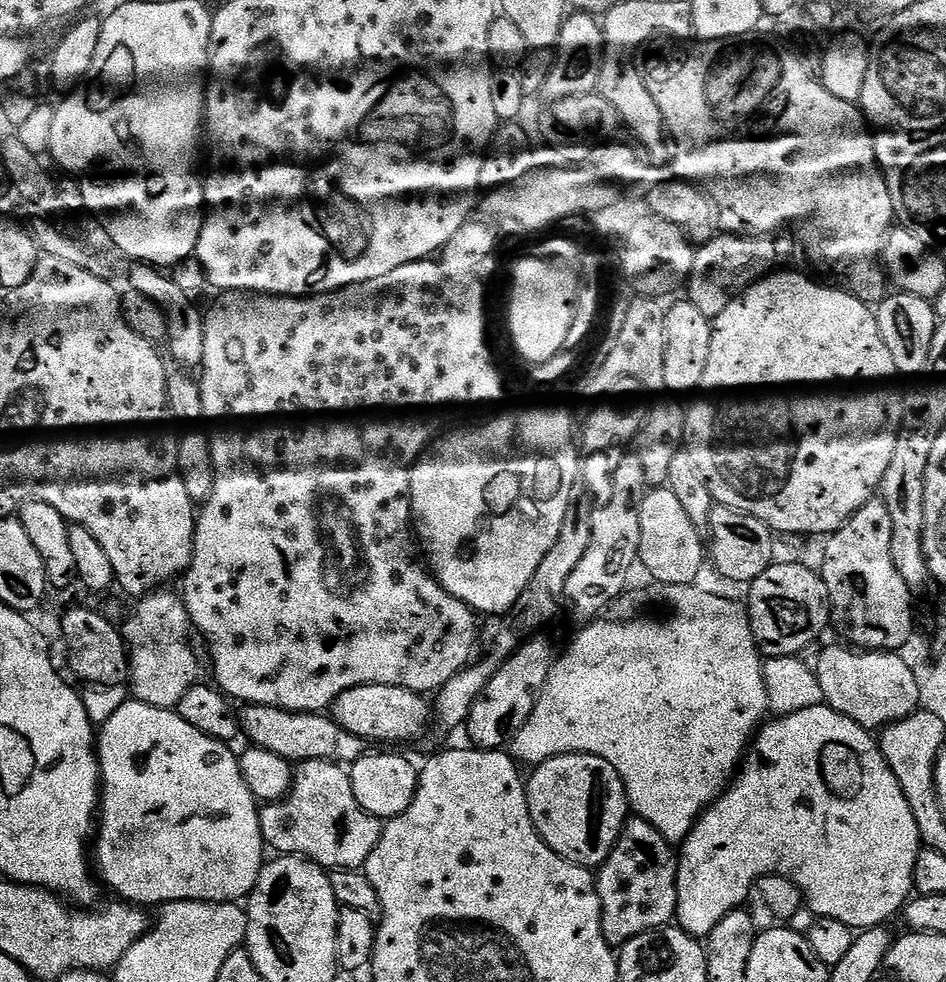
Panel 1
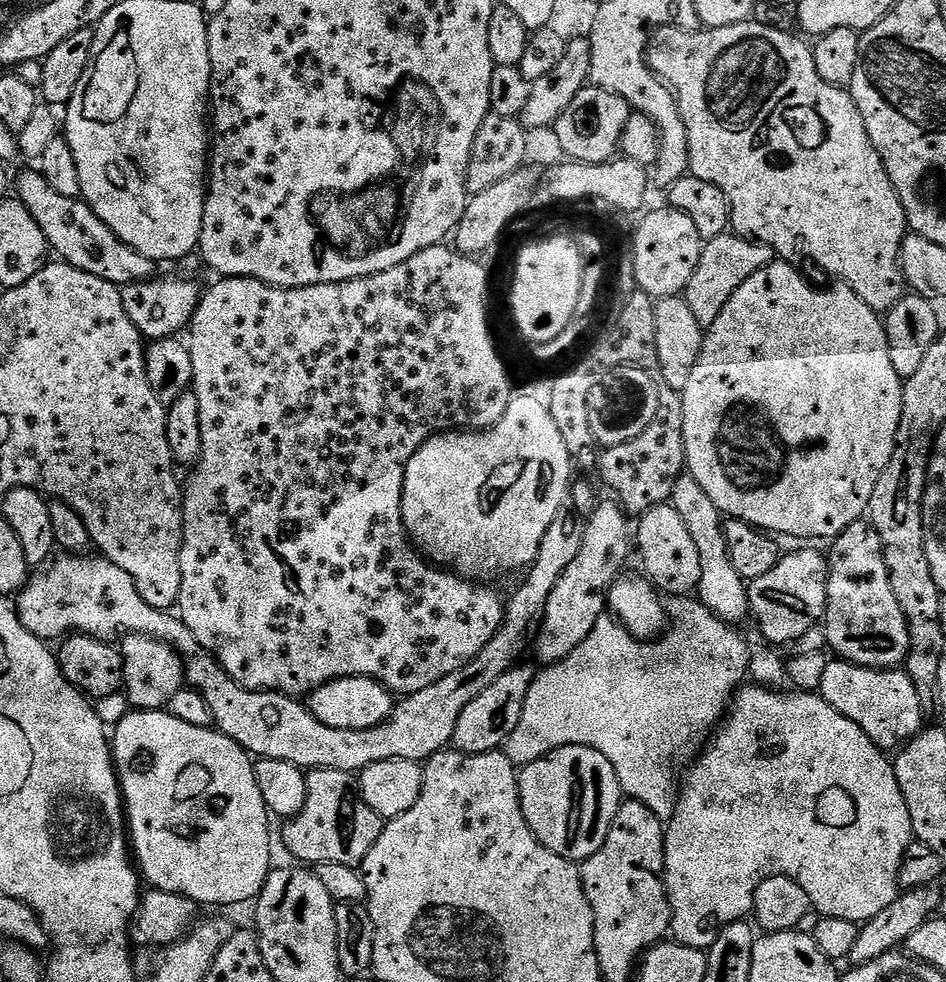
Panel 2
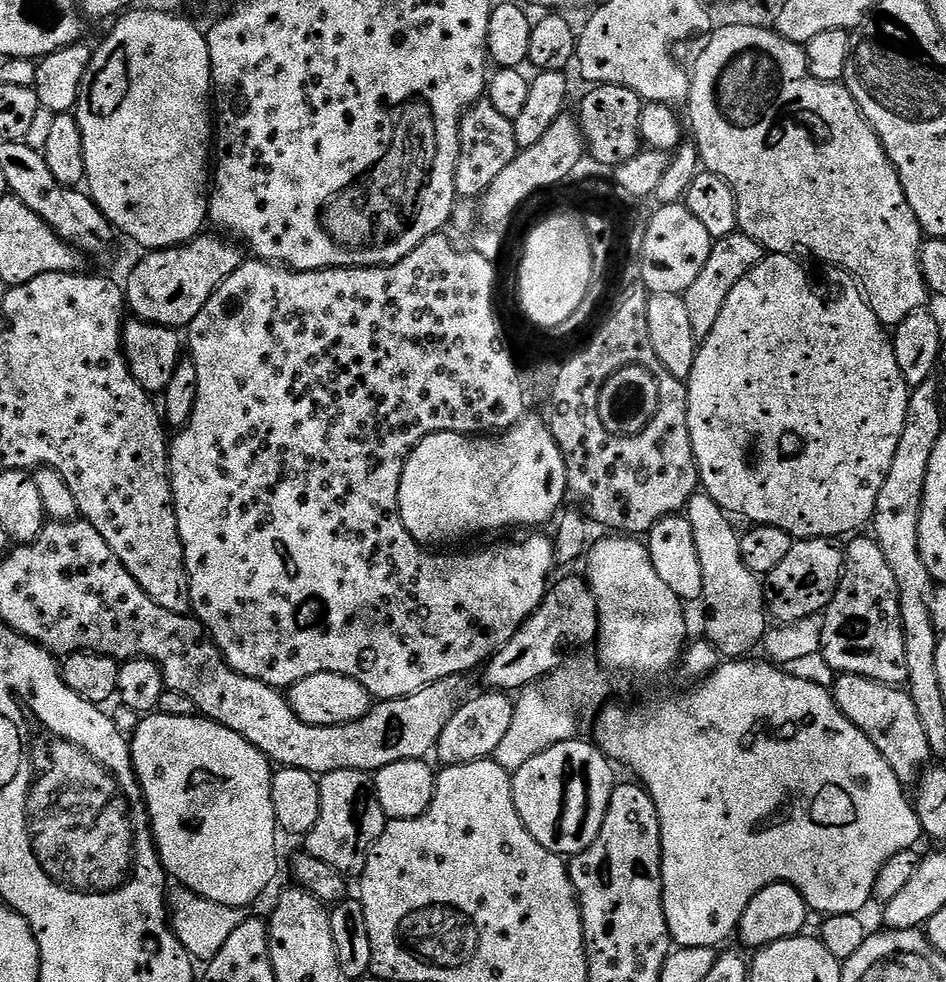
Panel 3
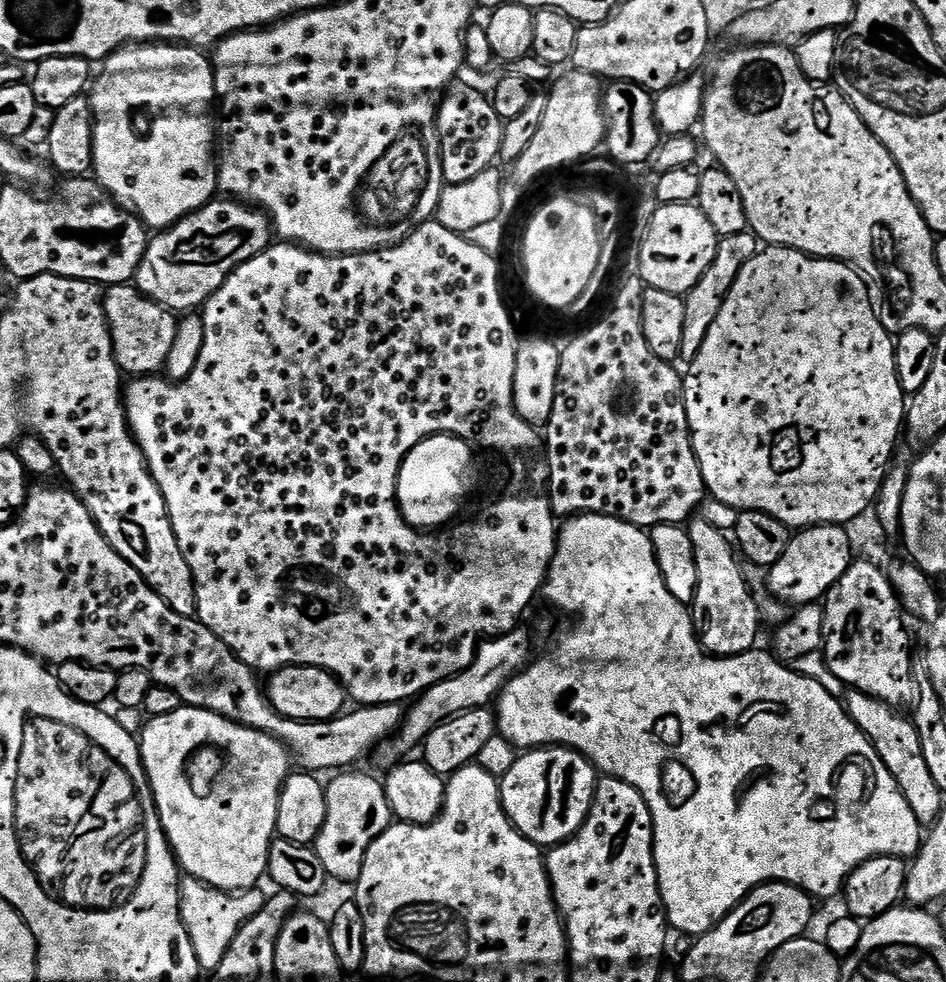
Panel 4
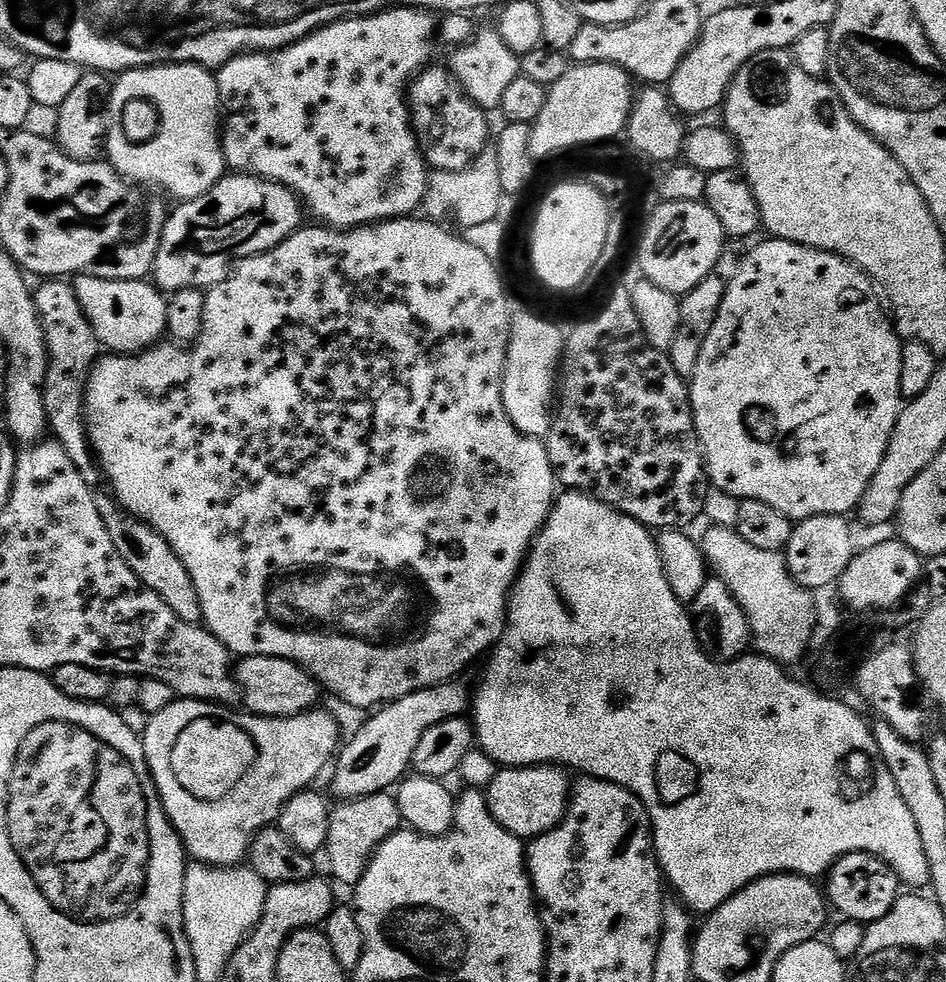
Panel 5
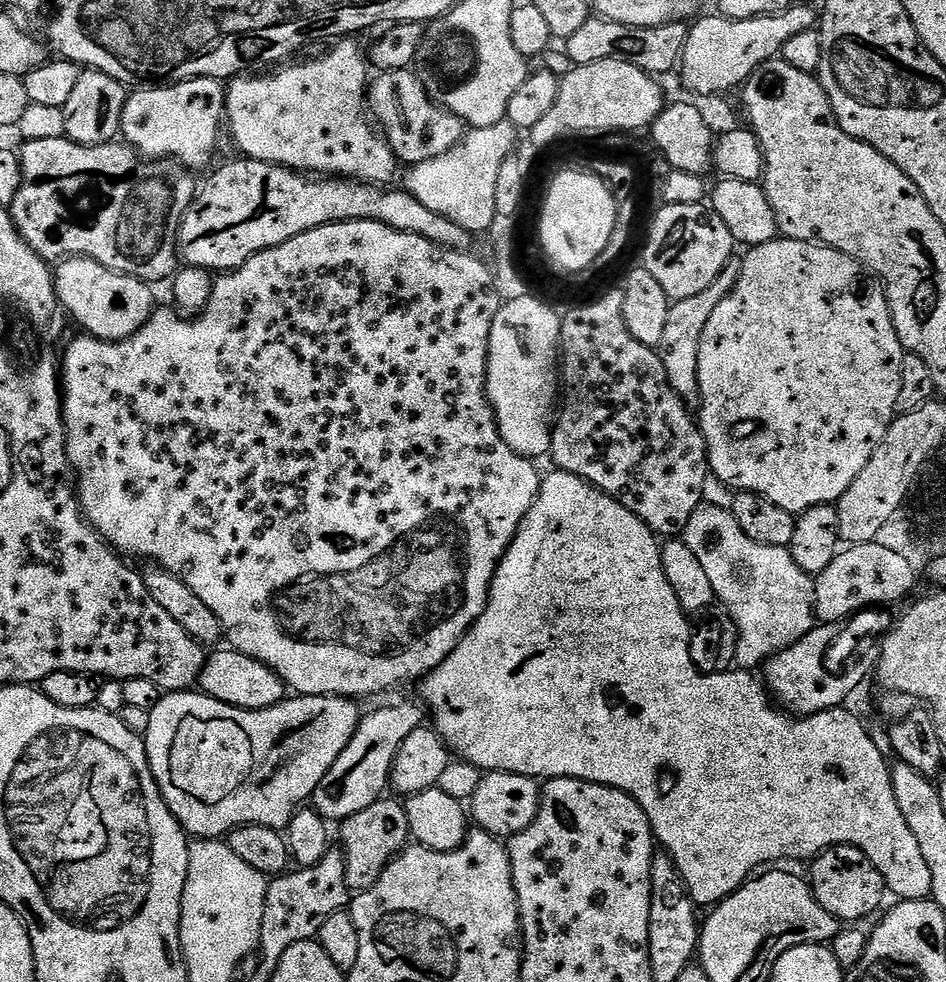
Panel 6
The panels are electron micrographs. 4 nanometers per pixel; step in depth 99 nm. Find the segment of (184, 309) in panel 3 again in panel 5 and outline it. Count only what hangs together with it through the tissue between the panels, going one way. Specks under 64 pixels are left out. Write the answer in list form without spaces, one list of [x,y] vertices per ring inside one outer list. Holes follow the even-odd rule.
[[[225,174],[206,194],[193,200],[183,201],[176,209],[171,209],[168,221],[162,230],[162,242],[158,246],[154,283],[161,292],[171,294],[199,288],[215,288],[230,275],[230,269],[240,261],[263,252],[273,252],[286,238],[299,232],[302,204],[296,193],[258,176]]]

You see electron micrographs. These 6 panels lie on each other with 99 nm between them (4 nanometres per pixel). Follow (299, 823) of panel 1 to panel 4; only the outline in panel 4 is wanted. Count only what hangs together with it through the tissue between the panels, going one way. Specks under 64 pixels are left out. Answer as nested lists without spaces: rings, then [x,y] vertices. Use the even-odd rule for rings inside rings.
[[[348,770],[336,774],[326,784],[326,822],[322,822],[322,830],[315,842],[318,858],[322,858],[322,866],[329,877],[336,880],[355,882],[362,874],[362,862],[366,858],[366,850],[394,822],[392,807],[384,793],[384,785],[378,779],[367,776],[360,770]]]

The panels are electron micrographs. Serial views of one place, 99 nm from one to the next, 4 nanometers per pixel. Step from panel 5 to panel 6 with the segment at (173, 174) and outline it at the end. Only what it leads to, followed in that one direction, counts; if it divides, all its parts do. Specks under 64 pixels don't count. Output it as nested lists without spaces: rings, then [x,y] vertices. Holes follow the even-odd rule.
[[[205,76],[167,86],[140,86],[124,103],[120,123],[123,139],[145,158],[175,158],[187,167],[204,168],[212,160],[220,132],[222,136],[225,91],[221,81]]]

